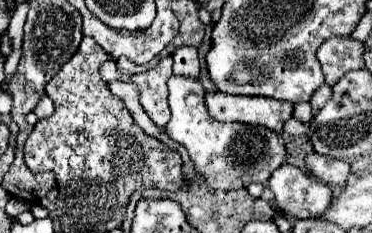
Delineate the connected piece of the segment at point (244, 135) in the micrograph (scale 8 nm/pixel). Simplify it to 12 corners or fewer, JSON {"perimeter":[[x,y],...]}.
{"perimeter":[[171,77],[171,121],[209,189],[267,183],[277,133],[219,123],[197,79]]}

